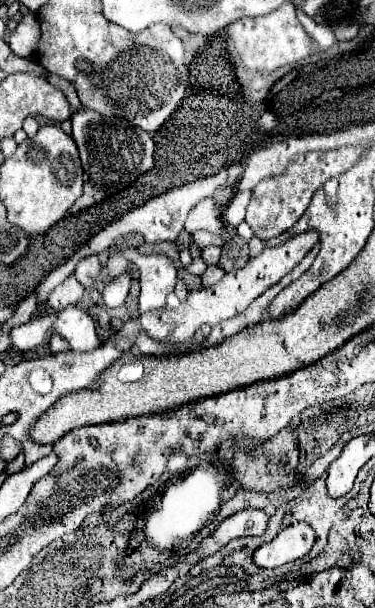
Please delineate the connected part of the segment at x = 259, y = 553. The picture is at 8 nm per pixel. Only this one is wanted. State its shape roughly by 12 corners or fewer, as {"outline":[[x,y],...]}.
{"outline":[[292,523],[256,549],[262,569],[282,567],[310,553],[314,529]]}

